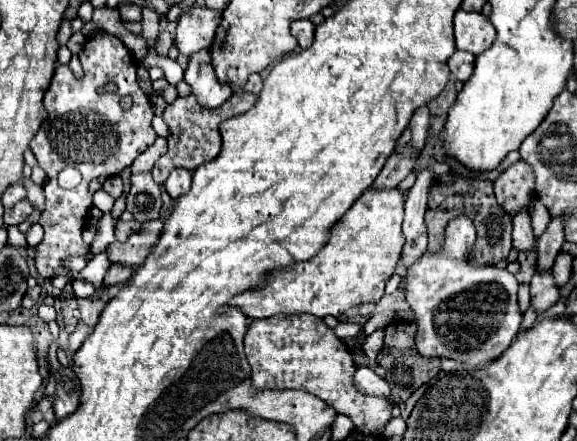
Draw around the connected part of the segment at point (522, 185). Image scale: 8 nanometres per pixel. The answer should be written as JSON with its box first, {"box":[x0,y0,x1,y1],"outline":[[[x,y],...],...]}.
{"box":[494,160,534,218],"outline":[[[518,160],[512,168],[500,174],[494,184],[498,204],[502,204],[502,208],[506,208],[512,218],[522,210],[528,210],[530,206],[534,194],[534,174],[530,170],[530,166]]]}

